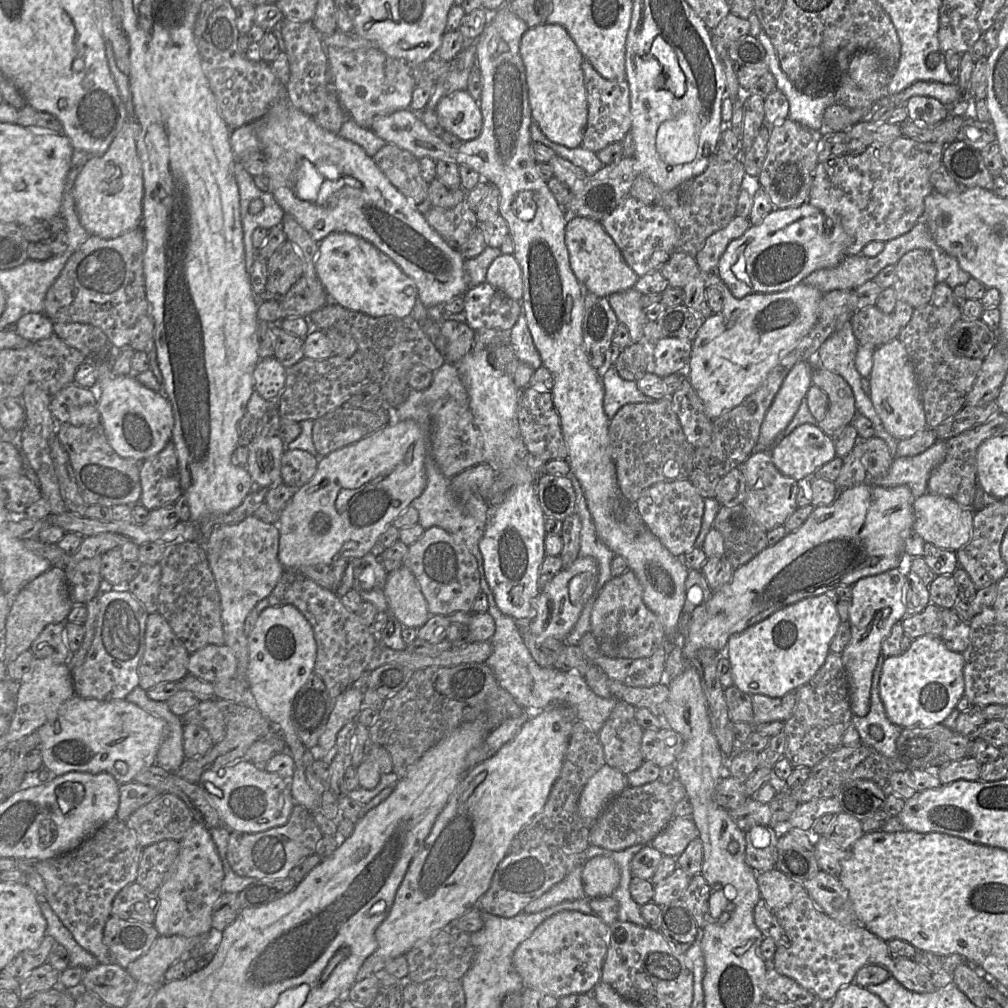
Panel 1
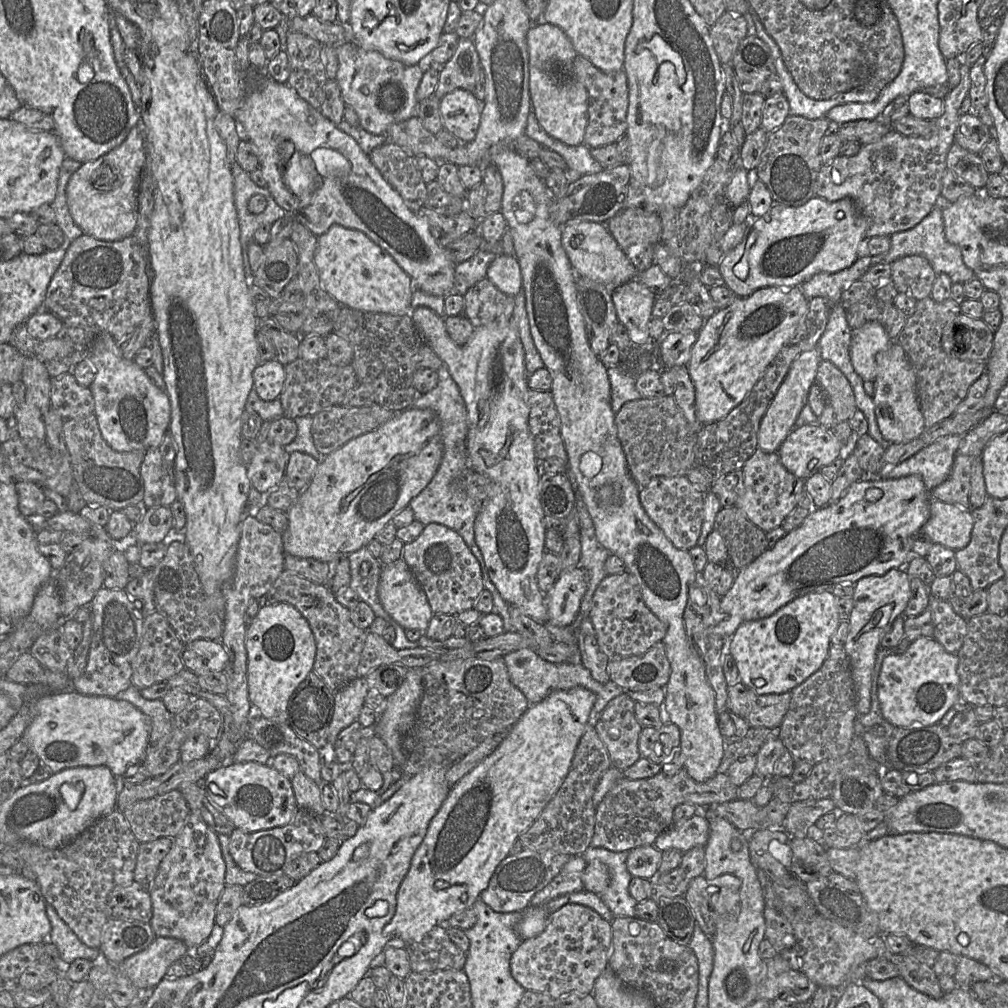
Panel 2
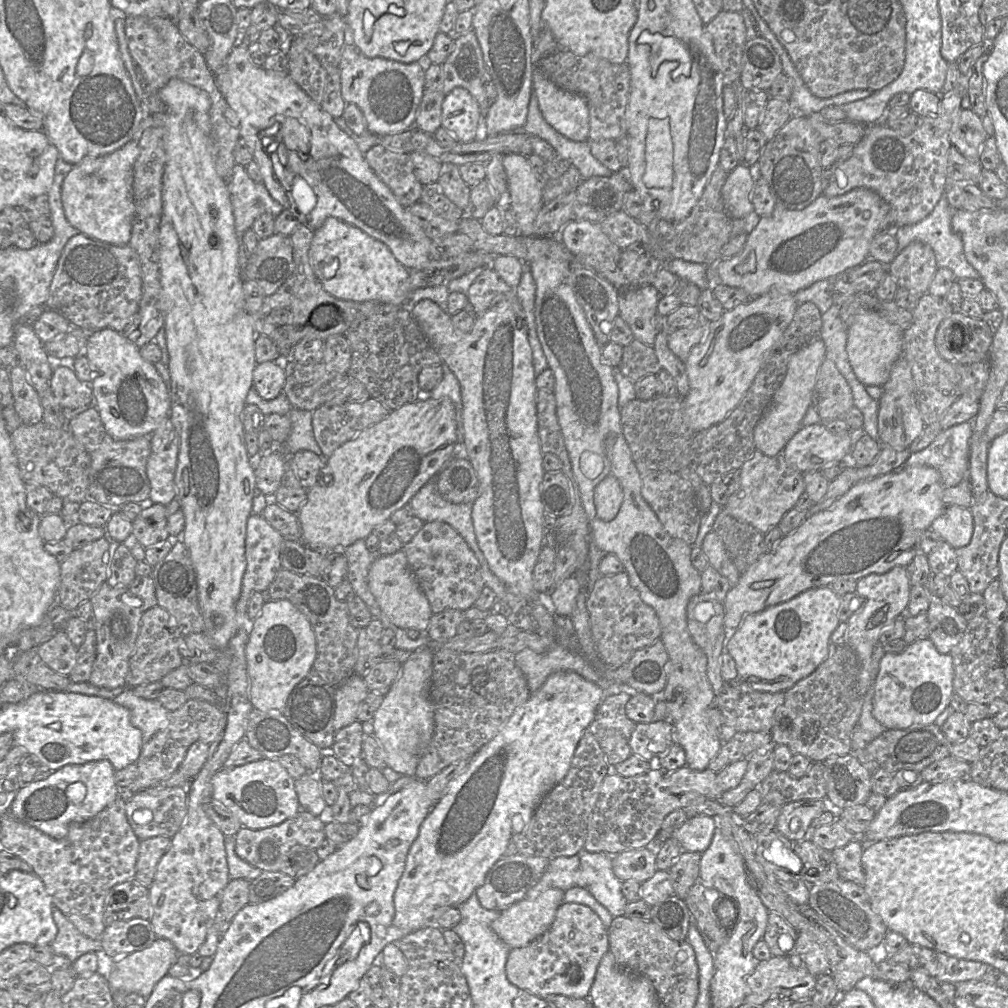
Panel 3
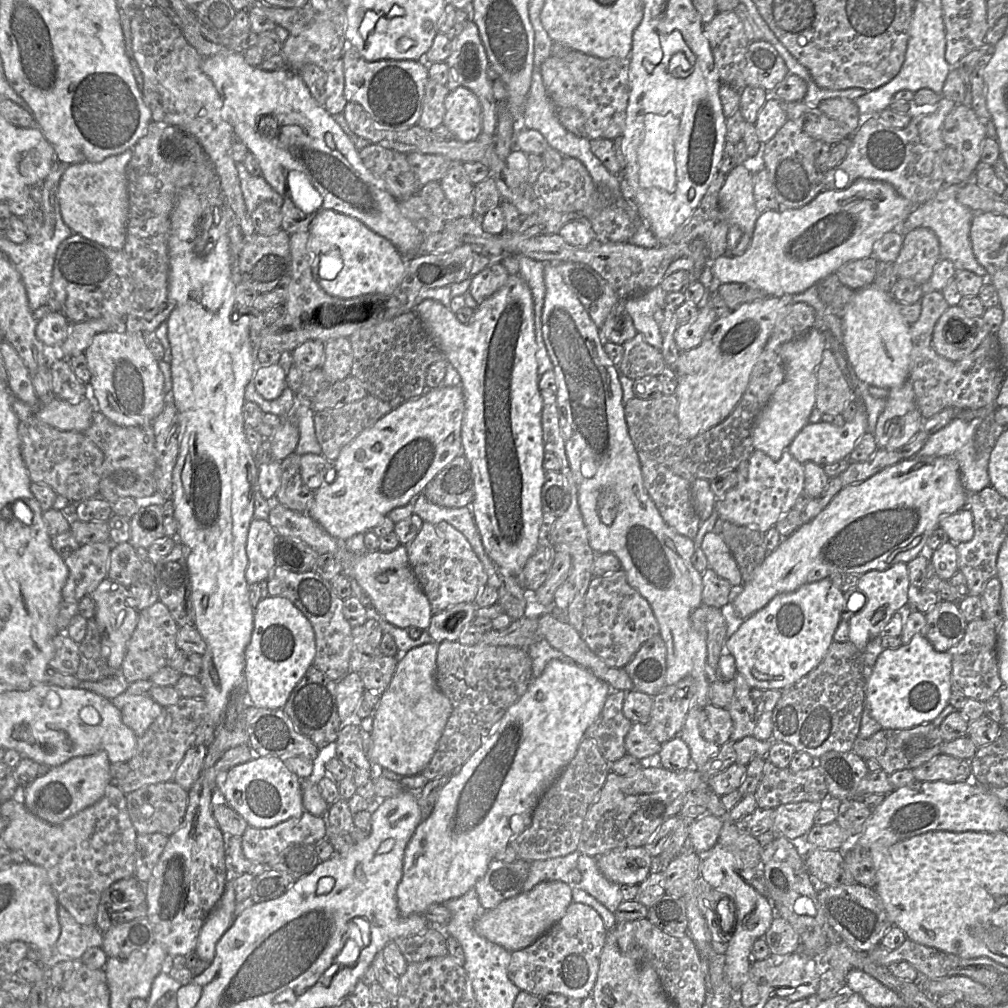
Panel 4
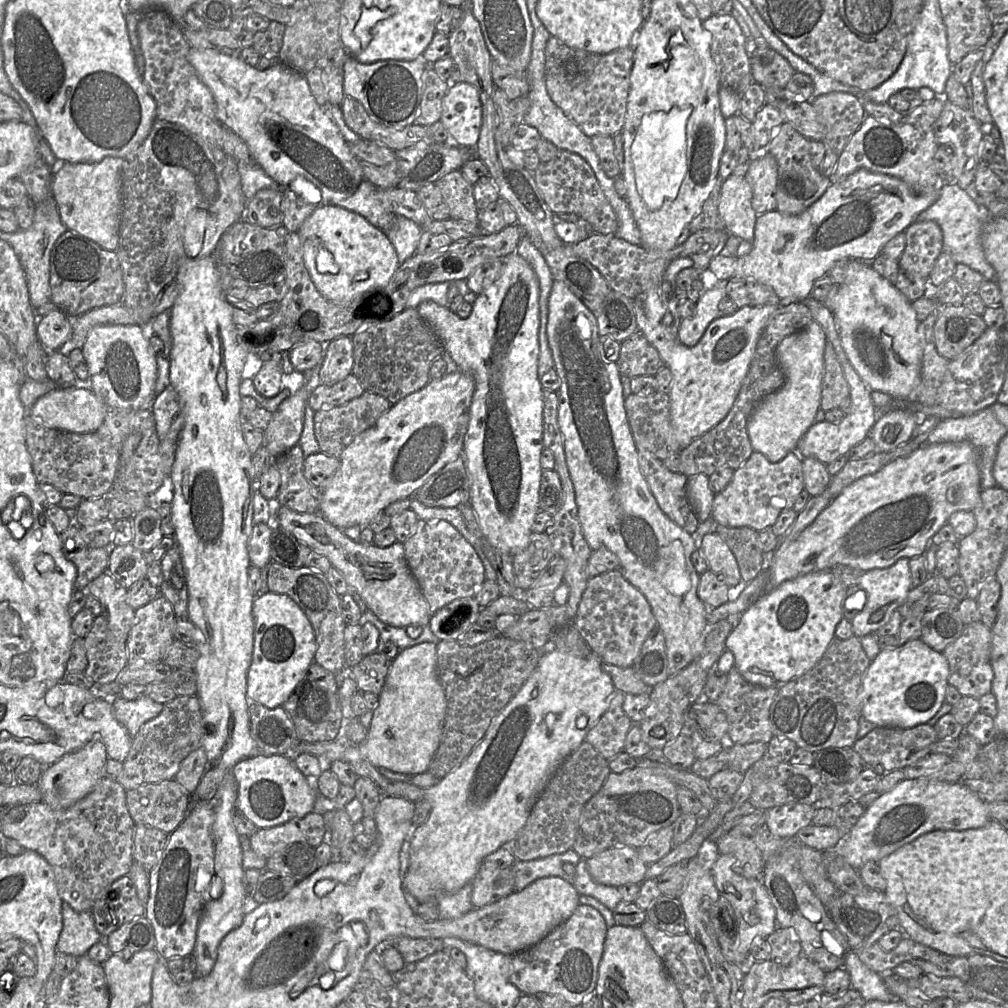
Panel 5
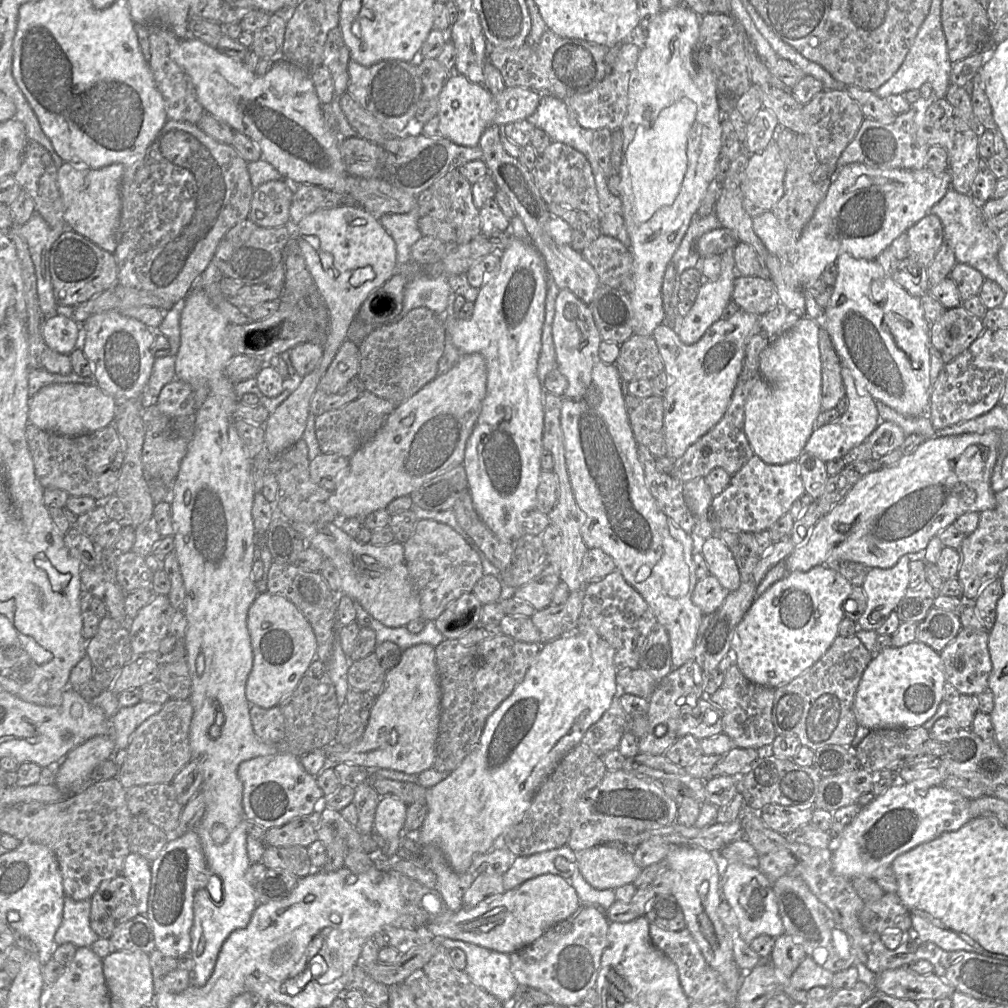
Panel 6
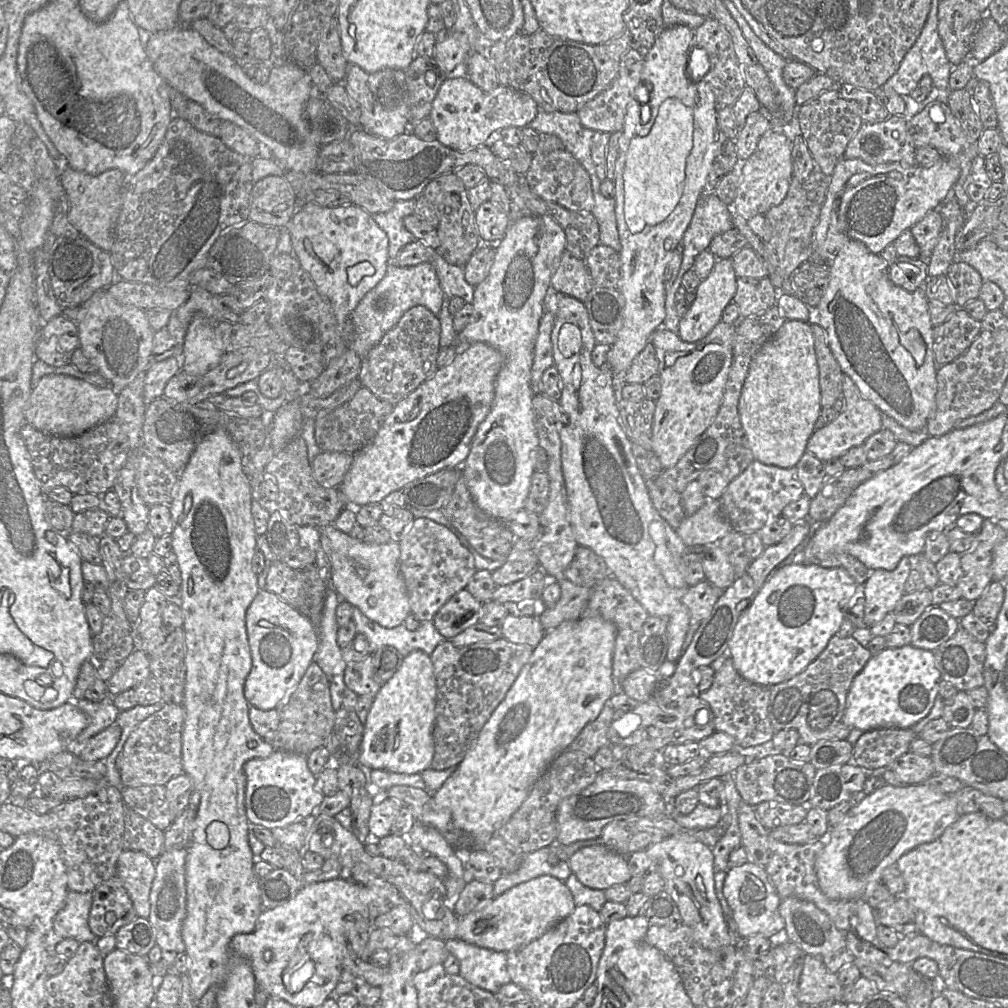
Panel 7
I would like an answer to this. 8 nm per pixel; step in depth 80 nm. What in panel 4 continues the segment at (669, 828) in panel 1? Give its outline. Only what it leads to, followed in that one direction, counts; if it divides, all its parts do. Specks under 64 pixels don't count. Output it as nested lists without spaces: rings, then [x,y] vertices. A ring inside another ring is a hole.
[[[711,813],[690,821],[689,840],[696,853],[710,851],[717,843],[723,821]]]

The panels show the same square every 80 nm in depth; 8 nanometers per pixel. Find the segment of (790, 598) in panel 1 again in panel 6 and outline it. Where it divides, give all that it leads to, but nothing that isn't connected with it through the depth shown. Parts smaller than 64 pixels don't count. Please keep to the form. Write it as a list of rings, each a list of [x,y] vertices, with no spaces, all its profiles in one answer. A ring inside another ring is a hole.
[[[996,431],[933,436],[897,463],[864,475],[840,503],[818,520],[807,541],[785,559],[787,572],[807,572],[828,560],[891,568],[903,555],[925,551],[930,539],[962,514],[994,508],[991,475],[1000,441]]]

